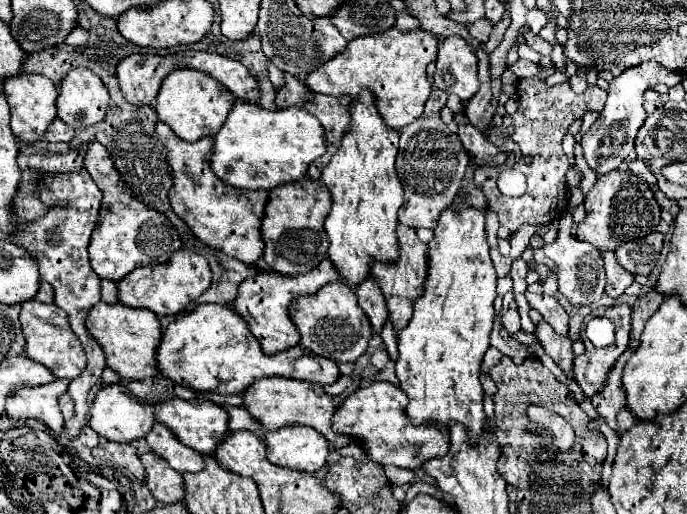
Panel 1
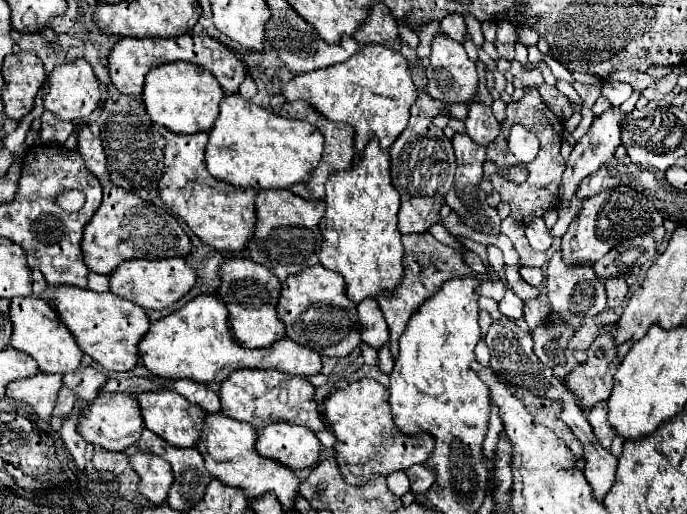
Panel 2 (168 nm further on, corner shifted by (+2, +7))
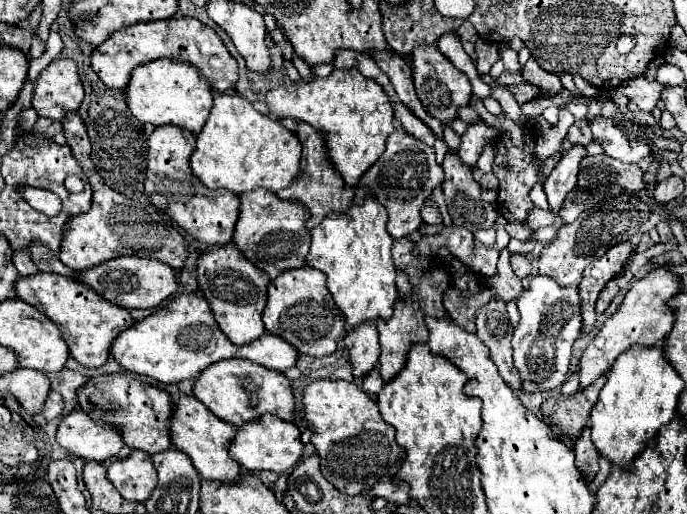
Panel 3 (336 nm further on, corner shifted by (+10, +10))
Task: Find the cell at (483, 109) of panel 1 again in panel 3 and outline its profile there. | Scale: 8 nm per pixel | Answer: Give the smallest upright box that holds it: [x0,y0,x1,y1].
[459,120,497,166]

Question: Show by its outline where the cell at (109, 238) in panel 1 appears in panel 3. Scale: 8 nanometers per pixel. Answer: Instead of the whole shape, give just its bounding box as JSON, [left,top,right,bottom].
[59,112,187,272]

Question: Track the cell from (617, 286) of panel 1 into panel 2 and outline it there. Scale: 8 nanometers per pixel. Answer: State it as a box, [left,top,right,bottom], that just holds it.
[605,277,627,309]

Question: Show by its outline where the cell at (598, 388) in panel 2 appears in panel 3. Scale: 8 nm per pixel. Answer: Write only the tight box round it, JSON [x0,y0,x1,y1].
[543,374,607,438]

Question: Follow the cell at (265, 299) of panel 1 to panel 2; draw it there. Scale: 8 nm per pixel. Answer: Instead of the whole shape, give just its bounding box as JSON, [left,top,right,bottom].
[217,257,285,349]

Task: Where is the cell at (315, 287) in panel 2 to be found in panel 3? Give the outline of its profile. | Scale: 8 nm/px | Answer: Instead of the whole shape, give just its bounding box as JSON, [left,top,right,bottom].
[263,266,345,356]

